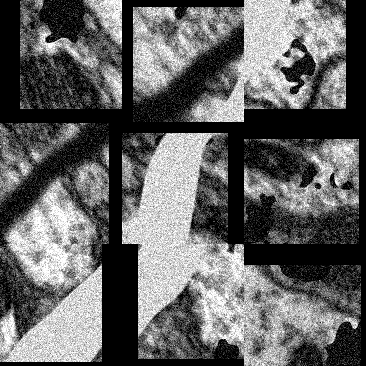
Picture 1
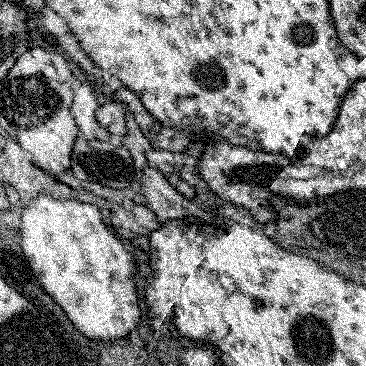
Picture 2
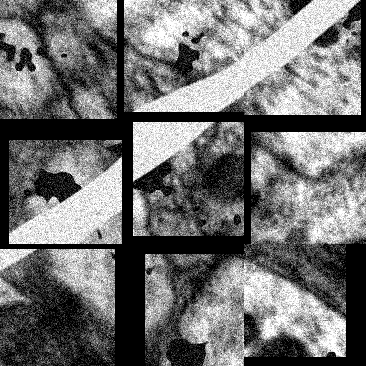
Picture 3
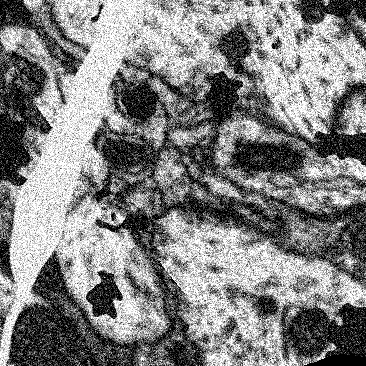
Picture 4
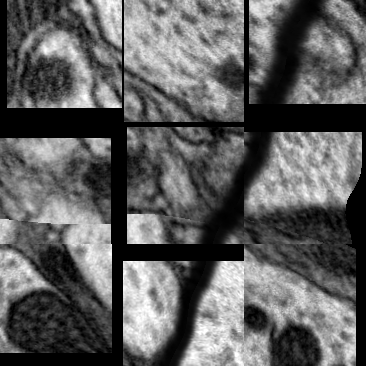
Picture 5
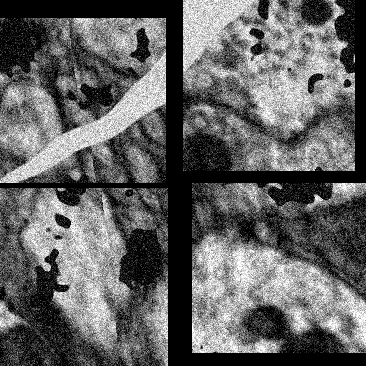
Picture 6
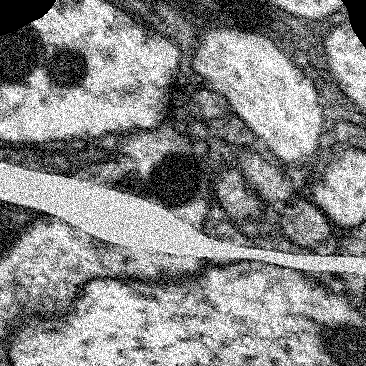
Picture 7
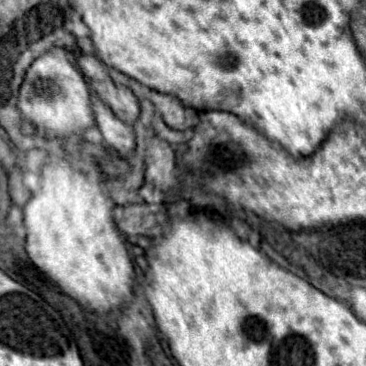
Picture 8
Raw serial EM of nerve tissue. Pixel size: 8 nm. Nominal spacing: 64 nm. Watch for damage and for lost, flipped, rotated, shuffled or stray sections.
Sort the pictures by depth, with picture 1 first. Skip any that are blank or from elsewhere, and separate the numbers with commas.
1, 2, 4, 5, 8, 6, 3, 7

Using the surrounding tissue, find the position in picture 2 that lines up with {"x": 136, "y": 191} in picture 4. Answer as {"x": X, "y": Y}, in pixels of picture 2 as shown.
{"x": 125, "y": 207}

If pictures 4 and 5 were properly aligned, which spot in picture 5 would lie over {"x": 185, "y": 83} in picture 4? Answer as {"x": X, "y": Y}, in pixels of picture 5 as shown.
{"x": 177, "y": 97}

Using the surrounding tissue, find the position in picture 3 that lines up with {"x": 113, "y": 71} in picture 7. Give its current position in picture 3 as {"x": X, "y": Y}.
{"x": 237, "y": 328}

